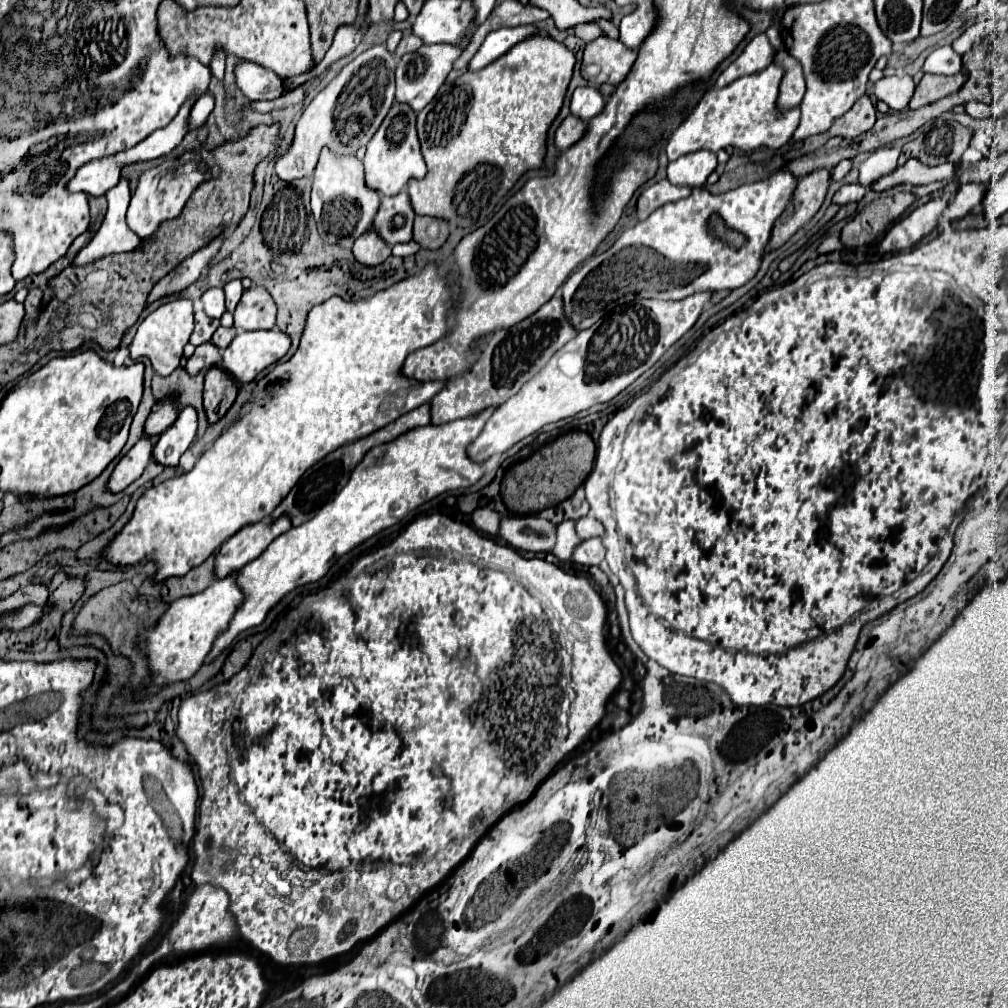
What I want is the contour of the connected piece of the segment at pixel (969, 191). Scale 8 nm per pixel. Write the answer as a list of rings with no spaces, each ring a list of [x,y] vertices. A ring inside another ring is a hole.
[[[968,182],[968,184],[962,184],[952,202],[948,204],[948,210],[944,212],[944,220],[958,220],[962,216],[966,216],[968,212],[972,212],[976,206],[982,204],[984,200],[984,194],[986,194],[988,186],[986,184],[978,184],[978,182]]]

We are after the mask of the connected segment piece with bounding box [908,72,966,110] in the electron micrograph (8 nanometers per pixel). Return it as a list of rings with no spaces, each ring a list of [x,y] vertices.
[[[964,72],[955,75],[934,75],[926,73],[916,85],[914,94],[909,102],[908,108],[916,110],[930,102],[936,102],[952,92],[956,92],[964,84],[966,74]]]

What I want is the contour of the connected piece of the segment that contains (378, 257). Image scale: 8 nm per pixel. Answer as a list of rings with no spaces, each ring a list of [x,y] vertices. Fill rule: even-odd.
[[[372,226],[360,238],[356,238],[352,252],[356,254],[358,262],[364,262],[368,266],[376,266],[390,256],[388,244],[376,234],[376,230]]]

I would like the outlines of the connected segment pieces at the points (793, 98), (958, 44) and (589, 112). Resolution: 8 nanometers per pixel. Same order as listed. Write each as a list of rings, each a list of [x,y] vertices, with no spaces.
[[[778,50],[774,56],[774,64],[784,68],[784,78],[780,84],[780,96],[778,96],[778,108],[792,110],[802,102],[804,96],[804,78],[802,78],[802,68],[796,58],[792,58],[786,50]]]
[[[977,23],[968,27],[965,31],[966,32],[964,32],[961,36],[955,39],[952,43],[952,48],[955,49],[955,52],[960,55],[963,55],[965,52],[971,50],[974,40],[977,37]]]
[[[580,86],[574,90],[572,100],[570,100],[570,112],[578,116],[580,120],[590,120],[604,108],[604,98],[598,92],[598,88],[590,86]]]

